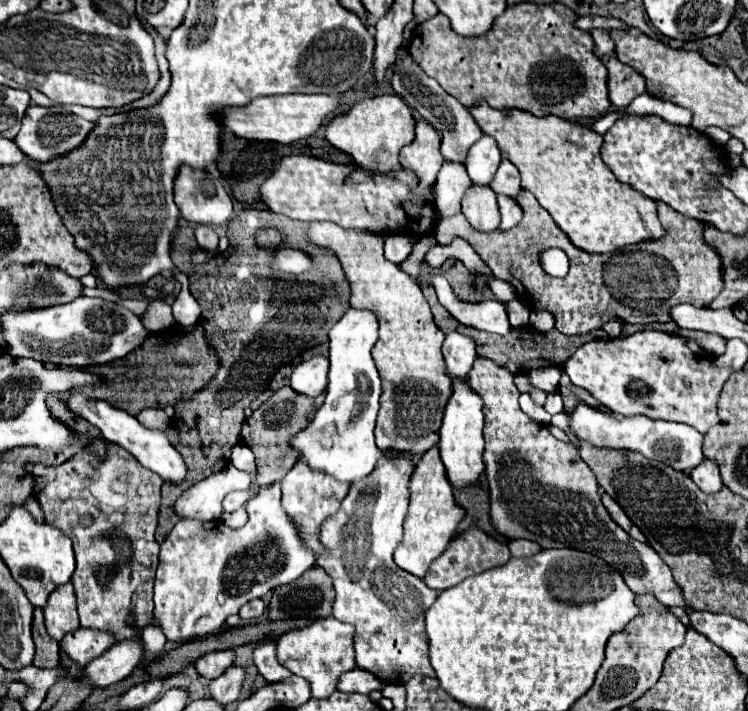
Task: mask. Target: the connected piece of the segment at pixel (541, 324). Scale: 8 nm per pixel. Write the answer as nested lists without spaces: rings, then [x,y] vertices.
[[[532,310],[529,317],[529,325],[542,333],[546,333],[554,328],[555,318],[548,311]]]

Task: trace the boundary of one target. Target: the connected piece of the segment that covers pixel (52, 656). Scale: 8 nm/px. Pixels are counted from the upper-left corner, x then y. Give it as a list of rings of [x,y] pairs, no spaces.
[[[34,608],[34,620],[32,620],[32,638],[36,646],[34,654],[34,666],[40,668],[58,668],[58,642],[52,640],[44,628],[44,616],[42,608]]]

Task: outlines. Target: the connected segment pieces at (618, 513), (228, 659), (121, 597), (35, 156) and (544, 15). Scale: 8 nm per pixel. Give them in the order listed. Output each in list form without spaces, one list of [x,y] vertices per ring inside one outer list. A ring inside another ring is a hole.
[[[608,494],[602,496],[602,504],[606,506],[608,514],[612,516],[612,520],[614,520],[620,528],[624,528],[632,538],[636,538],[636,540],[640,540],[640,542],[646,542],[646,536],[640,532],[640,528],[636,528],[636,526],[630,522],[630,518],[624,514],[624,510],[622,510]]]
[[[222,650],[222,652],[210,652],[202,658],[196,660],[196,670],[200,676],[214,680],[218,678],[228,666],[234,664],[234,652],[232,650]]]
[[[108,444],[108,452],[104,456],[96,456],[96,452],[88,452],[88,448],[84,448],[60,466],[28,464],[28,472],[34,476],[34,498],[38,500],[46,522],[60,528],[74,542],[76,570],[72,574],[72,584],[76,590],[80,626],[110,630],[116,636],[116,642],[140,638],[140,630],[152,618],[152,588],[160,550],[154,540],[154,530],[158,524],[160,488],[164,480],[154,472],[148,472],[118,444]],[[128,616],[136,618],[136,626],[126,624]]]
[[[32,104],[22,118],[22,128],[18,136],[14,138],[14,142],[30,160],[48,162],[48,160],[56,160],[56,156],[66,156],[66,152],[72,152],[72,148],[80,148],[80,144],[84,144],[92,128],[94,128],[92,122],[78,118],[70,112],[64,112],[60,108],[42,108],[42,106]]]
[[[520,2],[516,6],[508,6],[484,36],[464,38],[452,32],[452,26],[444,14],[436,14],[428,22],[422,22],[414,28],[408,48],[422,70],[438,80],[438,84],[442,84],[444,90],[458,98],[466,108],[472,108],[478,102],[486,102],[488,106],[504,112],[516,108],[534,116],[554,114],[564,120],[602,118],[612,106],[606,88],[608,74],[600,58],[594,54],[594,40],[590,32],[574,26],[576,18],[578,14],[574,14],[564,4],[538,6]]]

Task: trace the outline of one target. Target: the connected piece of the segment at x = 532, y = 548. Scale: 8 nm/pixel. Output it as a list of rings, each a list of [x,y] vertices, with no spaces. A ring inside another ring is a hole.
[[[510,540],[508,548],[510,548],[510,554],[516,556],[516,558],[520,558],[520,556],[532,556],[532,554],[538,554],[542,550],[532,540]]]

